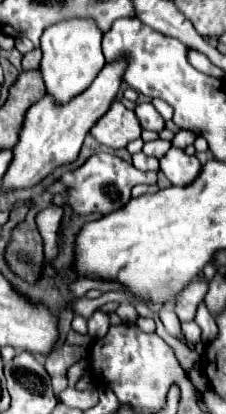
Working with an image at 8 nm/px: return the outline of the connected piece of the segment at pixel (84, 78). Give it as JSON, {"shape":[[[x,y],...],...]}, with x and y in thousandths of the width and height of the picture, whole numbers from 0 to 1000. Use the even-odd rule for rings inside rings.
{"shape":[[[301,46],[221,60],[195,75],[168,118],[186,123],[177,176],[204,205],[204,229],[221,229],[248,249],[301,249],[319,234],[389,215],[389,205],[425,191],[425,181],[460,162],[442,94],[451,94],[451,75],[425,65],[416,51],[389,46]]]}

